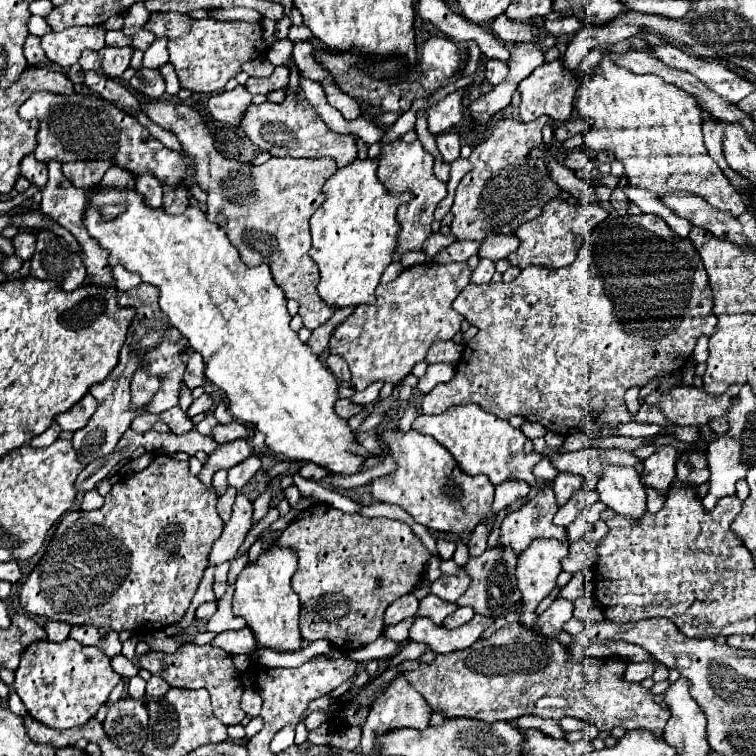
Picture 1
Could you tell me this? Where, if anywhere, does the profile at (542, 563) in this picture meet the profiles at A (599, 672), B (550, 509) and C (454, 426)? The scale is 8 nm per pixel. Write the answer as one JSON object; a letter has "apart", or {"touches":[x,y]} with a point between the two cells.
{"A":{"touches":[526,626]},"B":{"touches":[542,538]},"C":"apart"}

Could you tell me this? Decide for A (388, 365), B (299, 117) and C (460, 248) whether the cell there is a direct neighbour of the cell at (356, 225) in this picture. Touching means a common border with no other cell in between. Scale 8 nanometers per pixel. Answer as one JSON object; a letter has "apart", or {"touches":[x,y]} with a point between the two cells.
{"A":{"touches":[374,301]},"B":{"touches":[348,163]},"C":"apart"}

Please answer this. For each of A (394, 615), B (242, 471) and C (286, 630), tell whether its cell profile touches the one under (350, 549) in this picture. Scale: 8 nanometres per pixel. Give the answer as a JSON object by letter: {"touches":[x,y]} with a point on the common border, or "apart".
{"A":{"touches":[389,605]},"B":"apart","C":{"touches":[291,586]}}

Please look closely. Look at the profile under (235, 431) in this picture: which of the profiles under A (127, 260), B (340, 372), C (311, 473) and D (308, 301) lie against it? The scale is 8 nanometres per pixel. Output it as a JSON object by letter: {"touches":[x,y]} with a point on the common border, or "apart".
{"A":{"touches":[244,423]},"B":"apart","C":"apart","D":"apart"}

